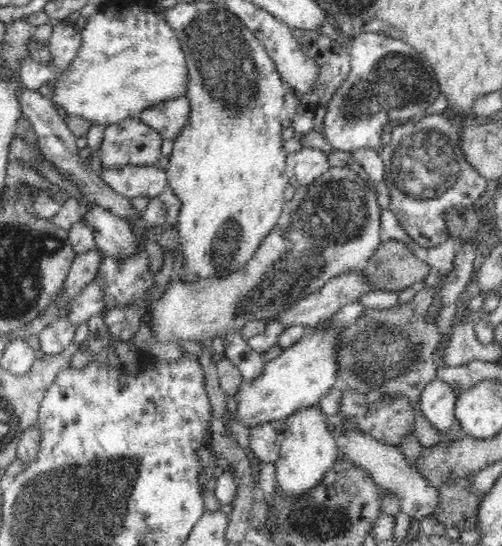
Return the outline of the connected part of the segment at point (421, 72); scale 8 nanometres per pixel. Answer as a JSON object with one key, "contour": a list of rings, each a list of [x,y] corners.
{"contour":[[[362,33],[350,39],[350,74],[336,90],[324,116],[324,133],[332,147],[353,151],[380,146],[384,126],[419,122],[424,110],[440,96],[434,68],[423,54],[386,33]]]}

